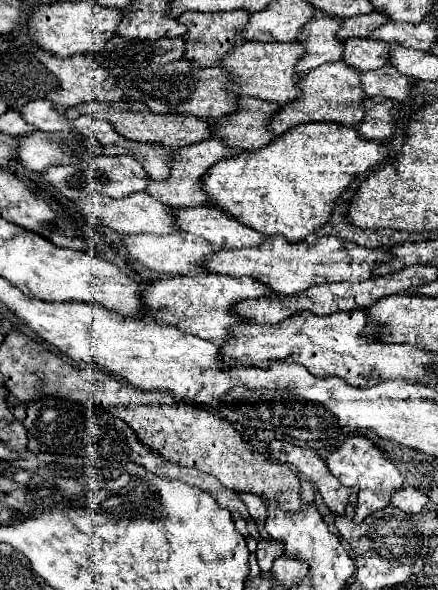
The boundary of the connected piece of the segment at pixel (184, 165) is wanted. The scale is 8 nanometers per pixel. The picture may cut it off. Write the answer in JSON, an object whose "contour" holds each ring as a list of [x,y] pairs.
{"contour":[[[205,139],[187,147],[179,147],[177,151],[173,151],[173,161],[171,161],[171,171],[169,177],[165,181],[153,181],[149,179],[145,193],[149,193],[151,197],[159,199],[161,203],[181,209],[181,207],[199,207],[207,203],[207,195],[201,191],[201,175],[217,161],[221,161],[223,157],[231,157],[231,151],[225,147],[225,143],[221,143],[221,139]]]}

